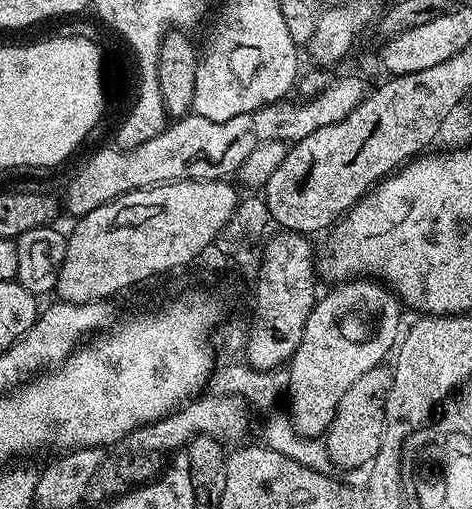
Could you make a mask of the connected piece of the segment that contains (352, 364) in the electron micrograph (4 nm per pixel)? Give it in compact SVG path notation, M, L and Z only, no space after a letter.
M350 279L334 284L330 289L333 290L322 301L320 298L314 304L311 315L307 315L307 327L303 331L303 339L287 362L289 375L287 416L299 431L328 429L331 419L335 419L339 399L343 399L343 394L351 388L351 383L355 383L355 379L359 379L359 375L367 375L367 371L371 371L386 360L385 356L388 353L390 356L391 350L398 344L399 334L403 329L402 302L397 294L380 280Z

